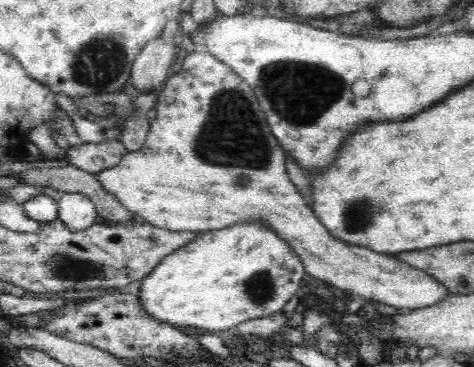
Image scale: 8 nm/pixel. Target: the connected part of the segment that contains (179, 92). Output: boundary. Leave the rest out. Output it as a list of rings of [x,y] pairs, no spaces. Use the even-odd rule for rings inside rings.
[[[192,50],[165,83],[158,94],[156,117],[150,121],[142,149],[128,152],[117,166],[95,173],[99,184],[133,214],[138,213],[154,227],[201,233],[240,222],[262,222],[290,244],[312,277],[348,291],[353,296],[406,311],[430,307],[452,294],[425,271],[414,269],[397,257],[370,248],[346,245],[332,237],[290,181],[285,168],[286,153],[272,135],[255,93],[230,66],[210,52],[197,53]]]

